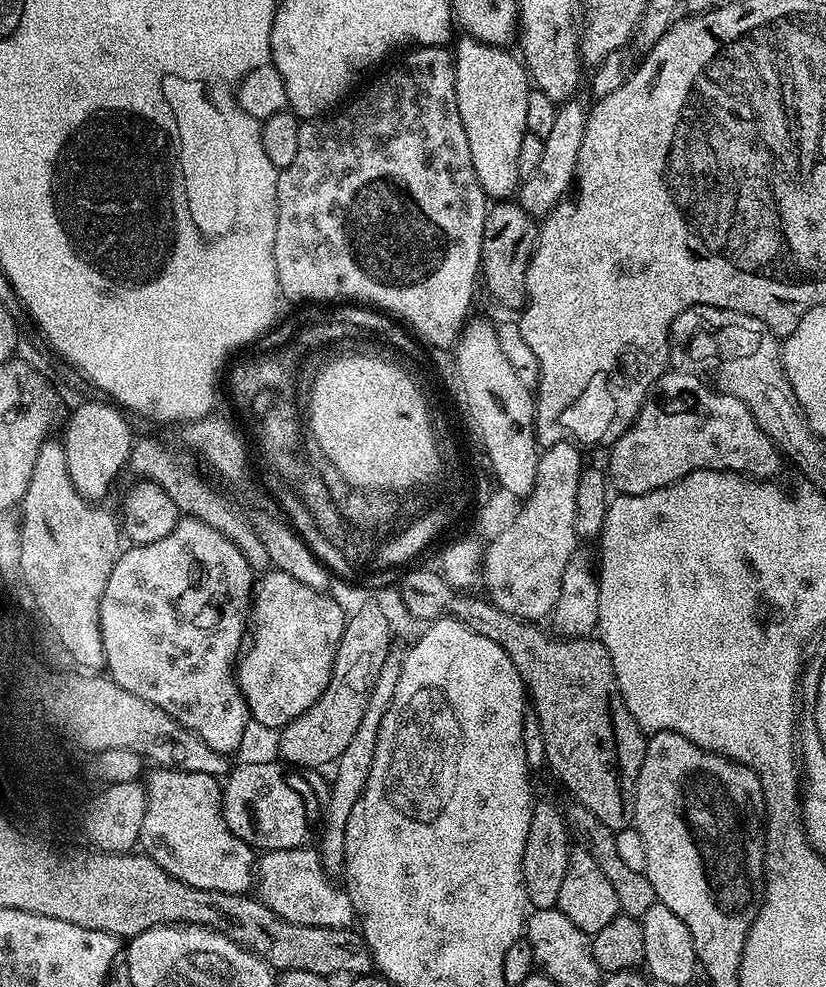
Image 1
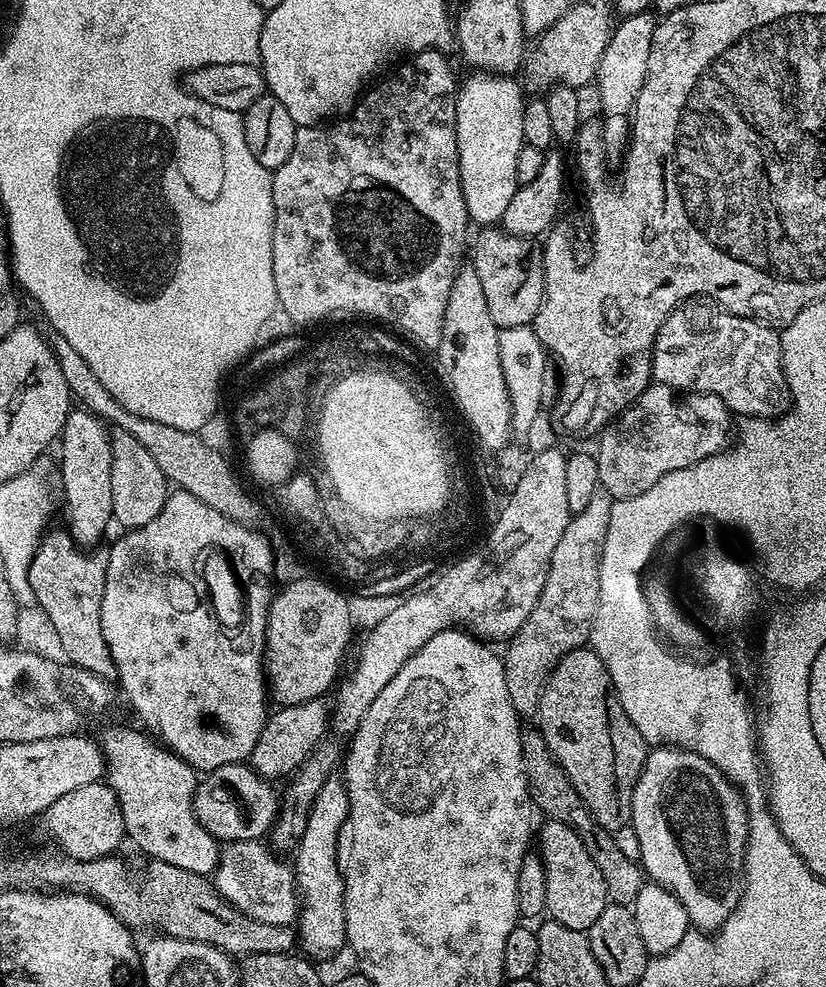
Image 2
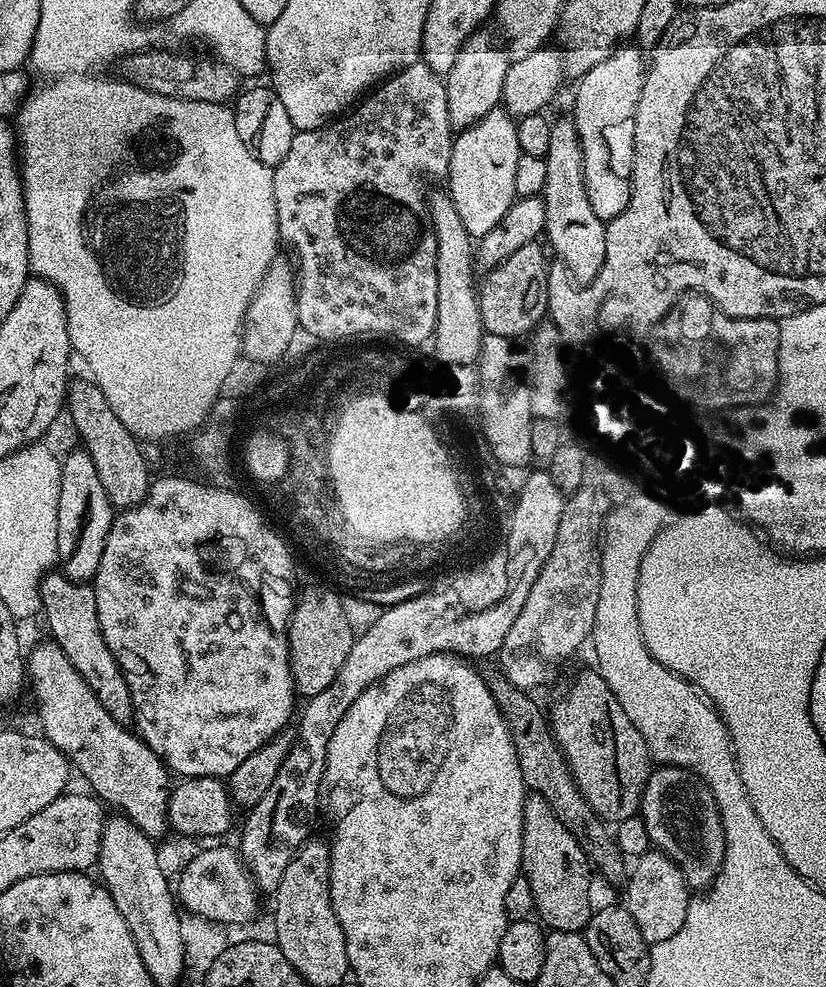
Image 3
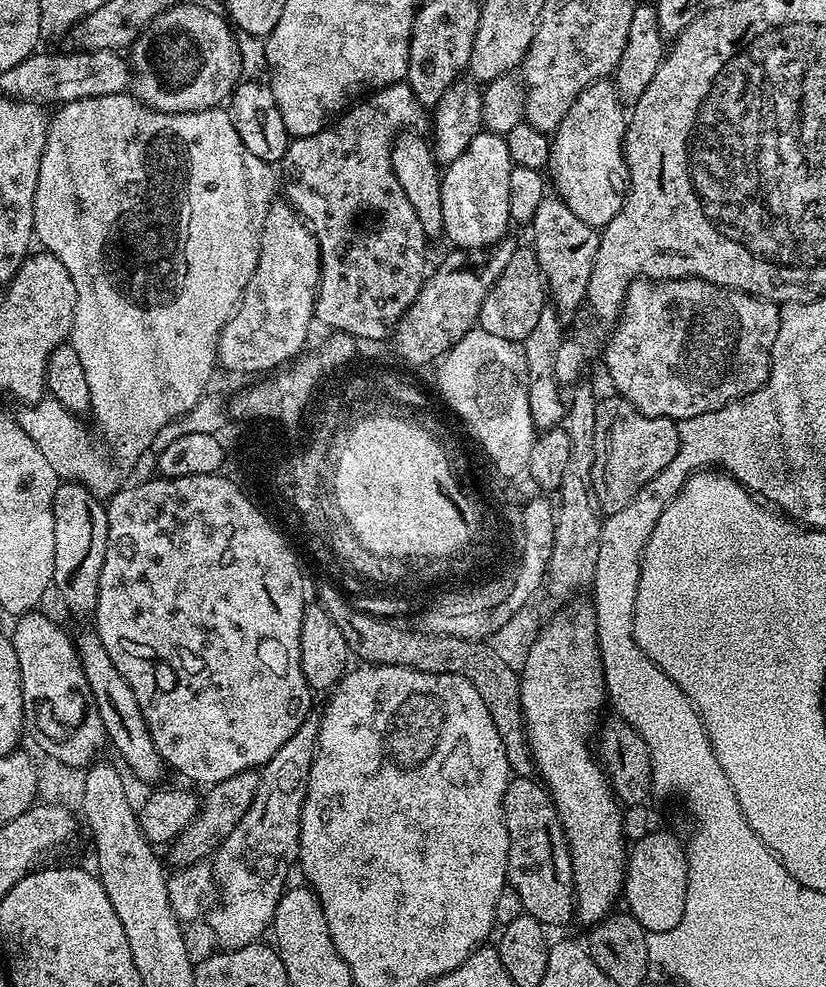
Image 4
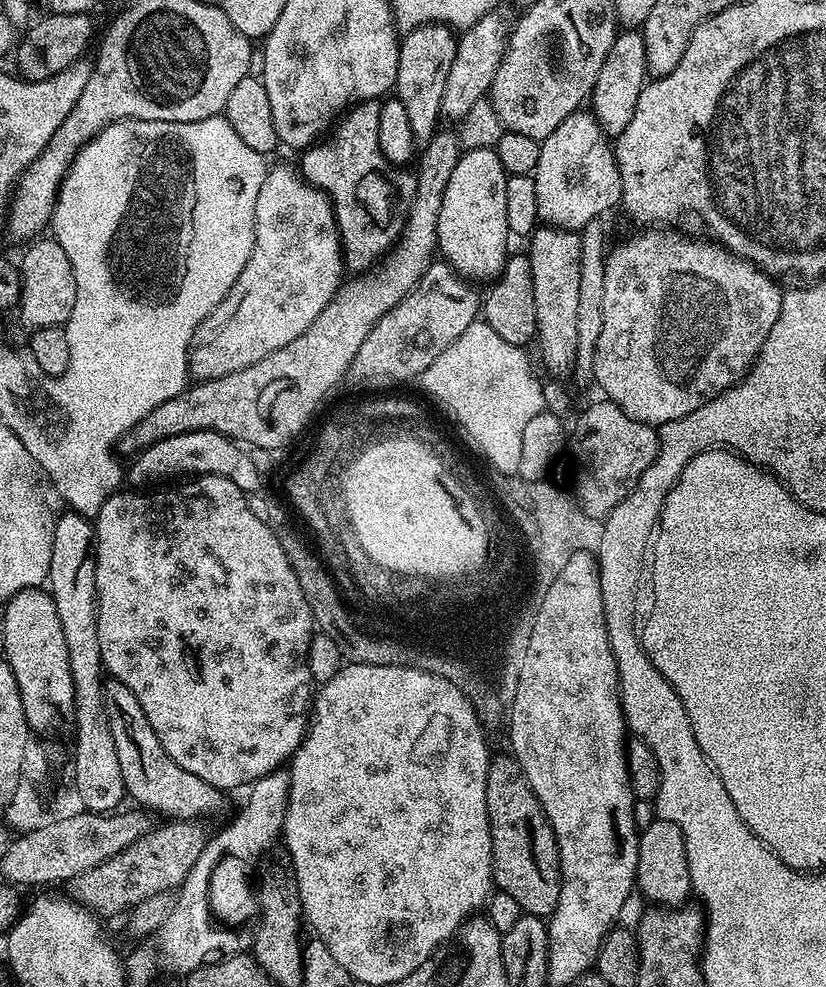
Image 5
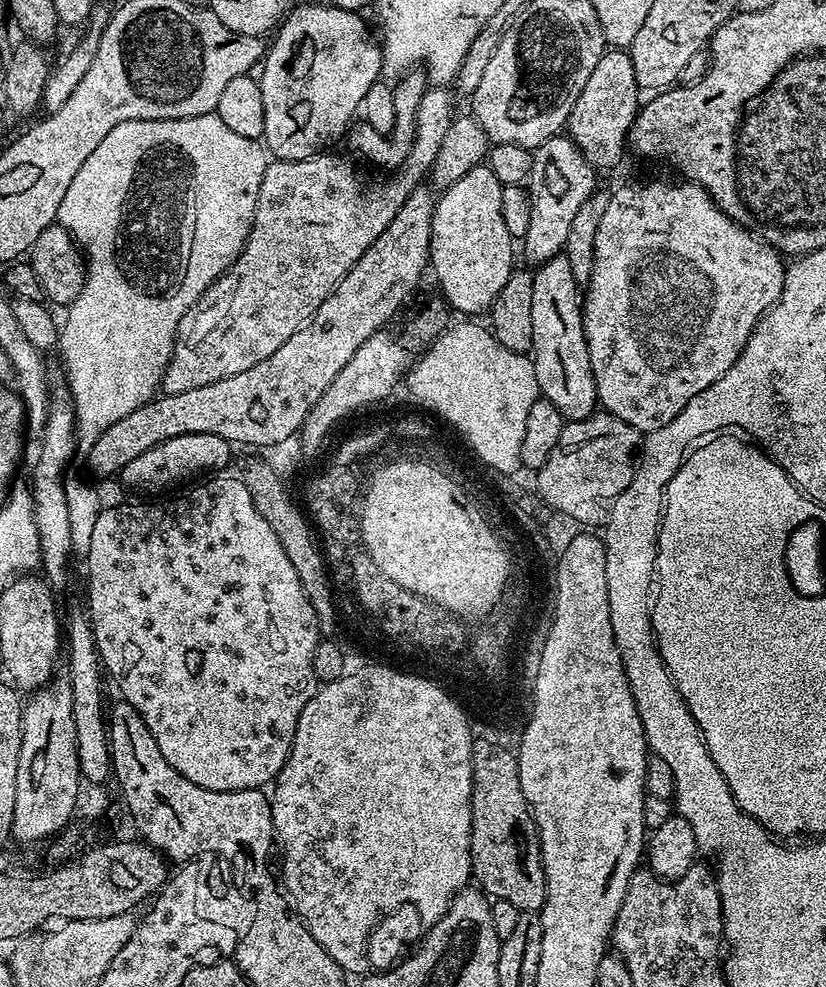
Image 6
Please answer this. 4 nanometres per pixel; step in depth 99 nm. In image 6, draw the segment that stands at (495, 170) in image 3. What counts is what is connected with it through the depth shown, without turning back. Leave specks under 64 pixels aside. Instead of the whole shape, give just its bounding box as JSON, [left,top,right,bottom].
[430,163,514,318]

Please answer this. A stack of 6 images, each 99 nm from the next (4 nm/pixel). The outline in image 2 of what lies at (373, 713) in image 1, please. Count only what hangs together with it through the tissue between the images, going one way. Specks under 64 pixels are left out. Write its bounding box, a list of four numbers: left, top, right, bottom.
[294,774,350,958]

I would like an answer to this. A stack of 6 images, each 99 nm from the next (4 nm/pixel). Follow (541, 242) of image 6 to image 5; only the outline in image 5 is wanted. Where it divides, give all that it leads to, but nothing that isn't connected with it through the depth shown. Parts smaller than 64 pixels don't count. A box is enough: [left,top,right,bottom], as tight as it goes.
[534,111,622,230]

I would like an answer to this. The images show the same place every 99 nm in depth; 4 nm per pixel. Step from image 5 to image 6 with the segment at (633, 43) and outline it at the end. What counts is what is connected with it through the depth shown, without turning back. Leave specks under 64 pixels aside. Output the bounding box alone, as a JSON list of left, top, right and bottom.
[566,51,642,168]

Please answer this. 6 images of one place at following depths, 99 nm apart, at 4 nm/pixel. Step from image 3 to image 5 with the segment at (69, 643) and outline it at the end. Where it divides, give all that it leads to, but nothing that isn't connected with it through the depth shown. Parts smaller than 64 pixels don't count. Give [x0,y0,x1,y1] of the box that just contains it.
[104,679,225,821]

